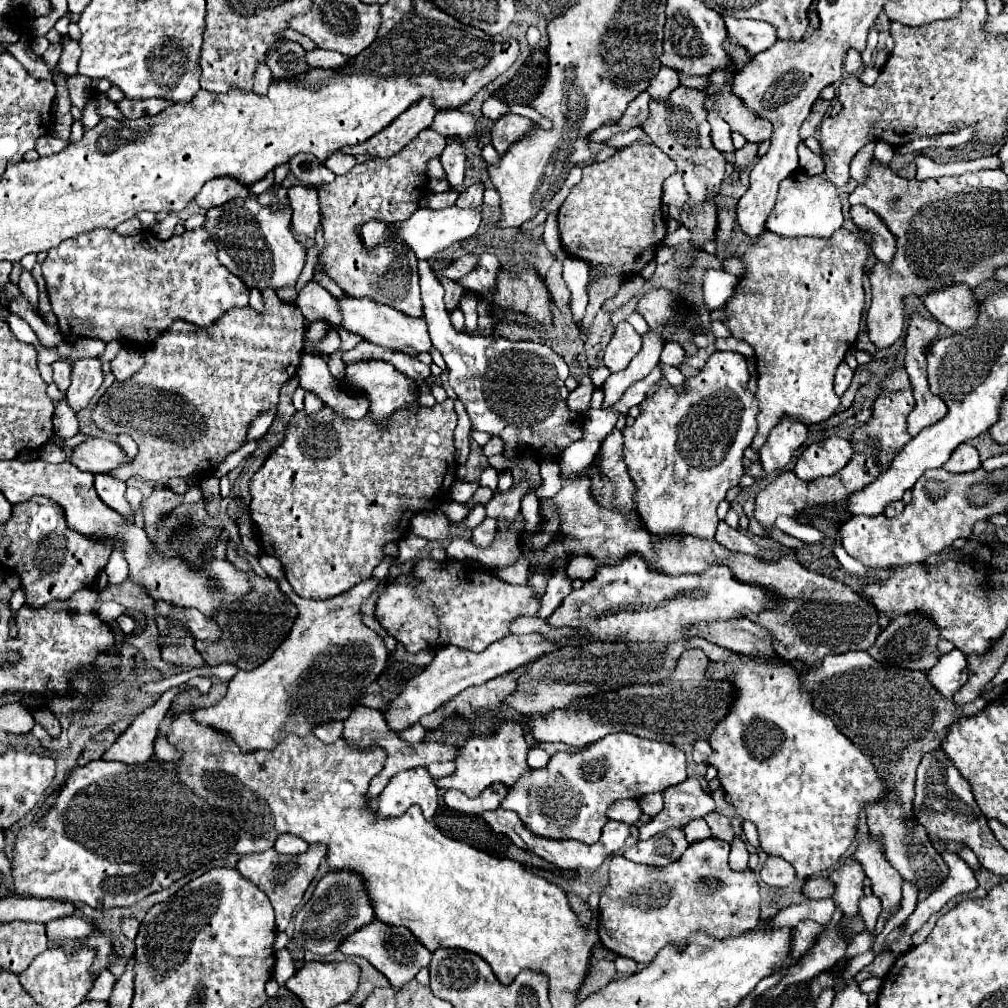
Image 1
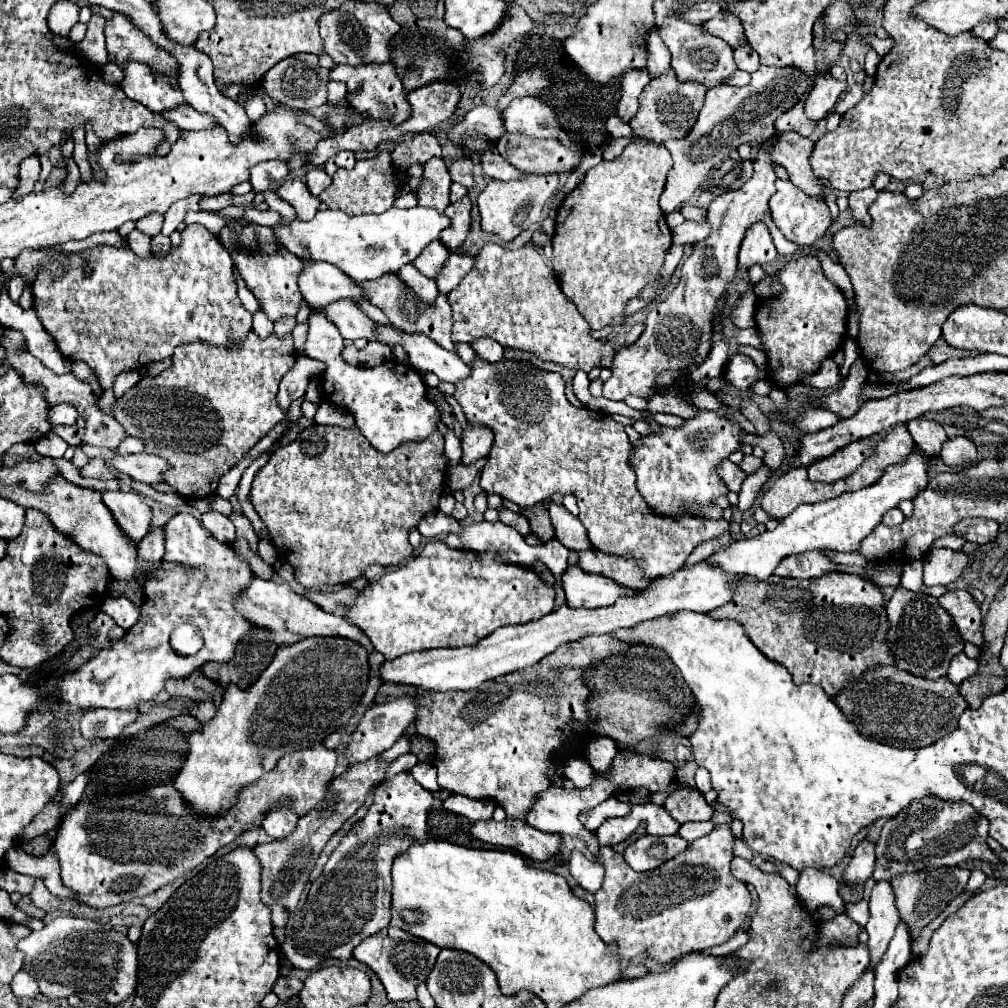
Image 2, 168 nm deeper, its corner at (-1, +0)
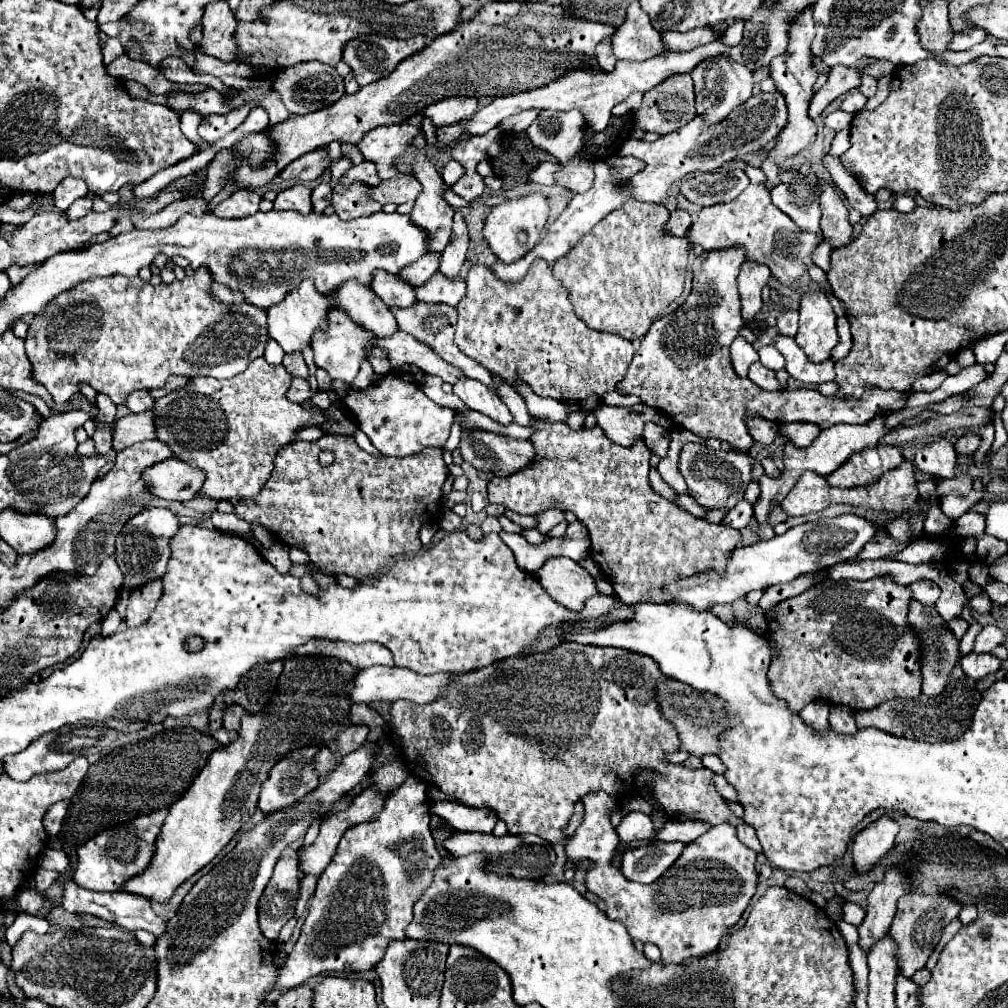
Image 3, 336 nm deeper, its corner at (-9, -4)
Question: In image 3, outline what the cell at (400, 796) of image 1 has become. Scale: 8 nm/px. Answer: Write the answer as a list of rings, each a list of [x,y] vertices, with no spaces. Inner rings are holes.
[[[409,775],[407,781],[387,797],[375,821],[353,825],[347,829],[347,833],[343,833],[333,861],[319,877],[307,919],[301,927],[301,935],[279,971],[279,985],[275,985],[275,989],[303,985],[311,977],[317,977],[325,971],[373,969],[381,961],[383,951],[391,939],[407,937],[405,927],[413,917],[413,901],[419,897],[419,893],[423,893],[423,889],[427,889],[435,865],[441,863],[441,855],[429,831],[429,811],[431,803],[427,799],[427,783],[415,775]]]

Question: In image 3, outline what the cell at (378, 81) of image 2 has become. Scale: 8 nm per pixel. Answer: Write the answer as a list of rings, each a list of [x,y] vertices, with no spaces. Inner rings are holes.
[[[413,115],[409,119],[405,119],[403,123],[407,125],[414,125],[419,127],[419,135],[413,139],[413,151],[415,151],[415,161],[413,161],[413,173],[417,177],[417,181],[423,185],[417,201],[415,201],[415,207],[411,211],[411,219],[417,223],[417,225],[423,225],[425,229],[431,229],[431,251],[443,251],[445,245],[449,243],[449,235],[451,235],[451,225],[453,225],[453,207],[445,201],[445,191],[449,189],[447,183],[443,181],[441,173],[437,171],[433,159],[427,155],[427,141],[421,127],[423,125],[423,115]]]

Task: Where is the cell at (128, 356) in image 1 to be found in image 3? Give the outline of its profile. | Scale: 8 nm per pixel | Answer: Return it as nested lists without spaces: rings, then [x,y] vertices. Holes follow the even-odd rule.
[[[133,391],[127,399],[125,399],[125,407],[129,411],[145,411],[153,405],[153,397],[147,391]]]

